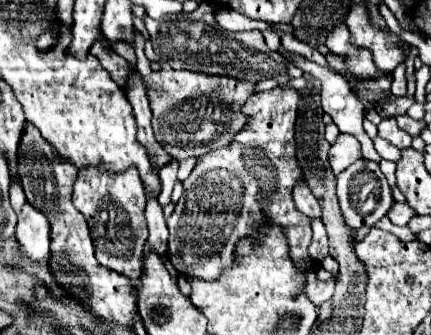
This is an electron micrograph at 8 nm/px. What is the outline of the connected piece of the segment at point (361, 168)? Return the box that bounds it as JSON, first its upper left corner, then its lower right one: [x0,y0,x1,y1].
[336,158,392,228]

